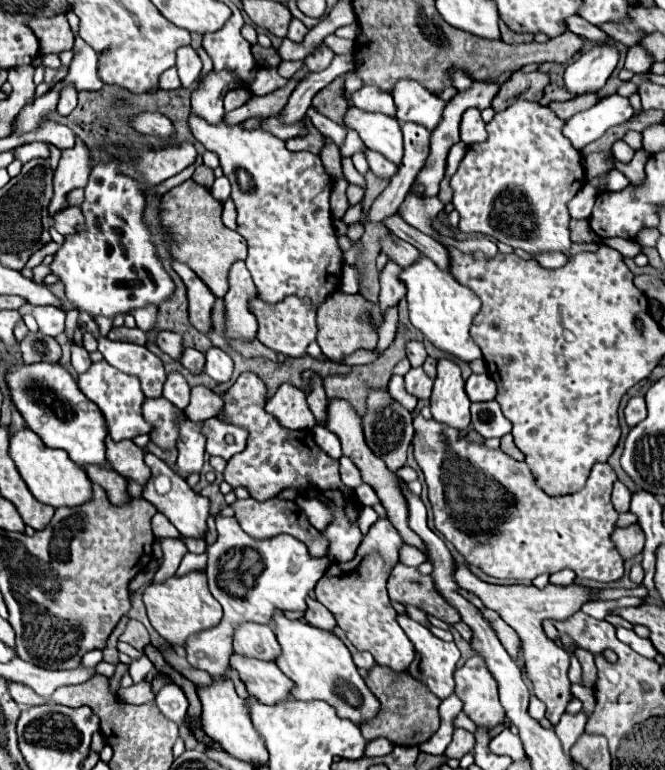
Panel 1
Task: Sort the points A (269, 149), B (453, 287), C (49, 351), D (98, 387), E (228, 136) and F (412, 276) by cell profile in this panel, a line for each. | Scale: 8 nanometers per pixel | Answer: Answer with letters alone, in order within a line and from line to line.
A E
B F
C
D

